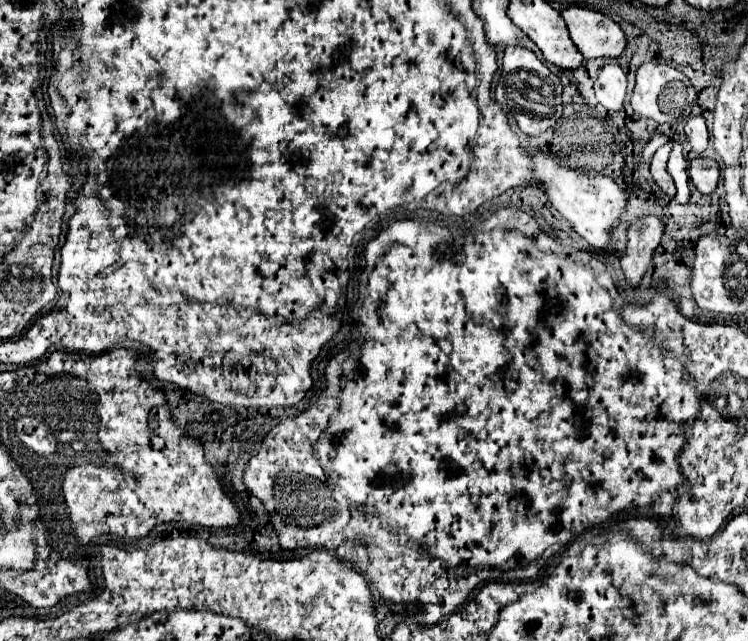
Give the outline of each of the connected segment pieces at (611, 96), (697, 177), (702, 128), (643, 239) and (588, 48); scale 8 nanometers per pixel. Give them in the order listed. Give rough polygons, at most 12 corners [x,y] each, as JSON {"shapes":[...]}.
{"shapes":[[[607,63],[595,77],[595,97],[619,109],[627,91],[625,71]],[[713,159],[691,161],[689,175],[703,195],[711,195],[719,181]],[[691,117],[685,135],[695,153],[703,153],[709,131],[703,117]],[[645,217],[627,231],[621,269],[633,289],[651,265],[663,223]],[[563,9],[571,41],[585,59],[619,57],[625,33],[613,19]]]}

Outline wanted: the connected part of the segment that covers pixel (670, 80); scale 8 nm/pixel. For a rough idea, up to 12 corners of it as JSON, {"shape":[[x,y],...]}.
{"shape":[[643,63],[631,107],[657,123],[691,113],[695,91],[677,69]]}

